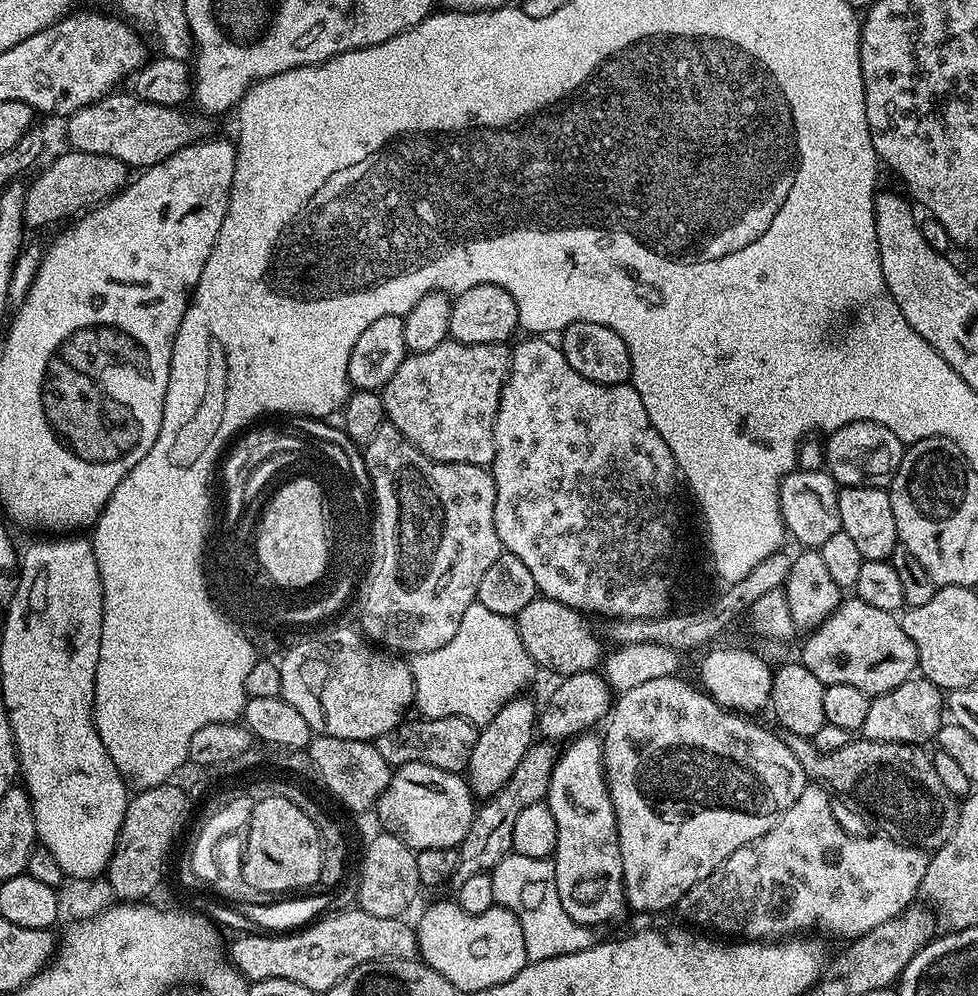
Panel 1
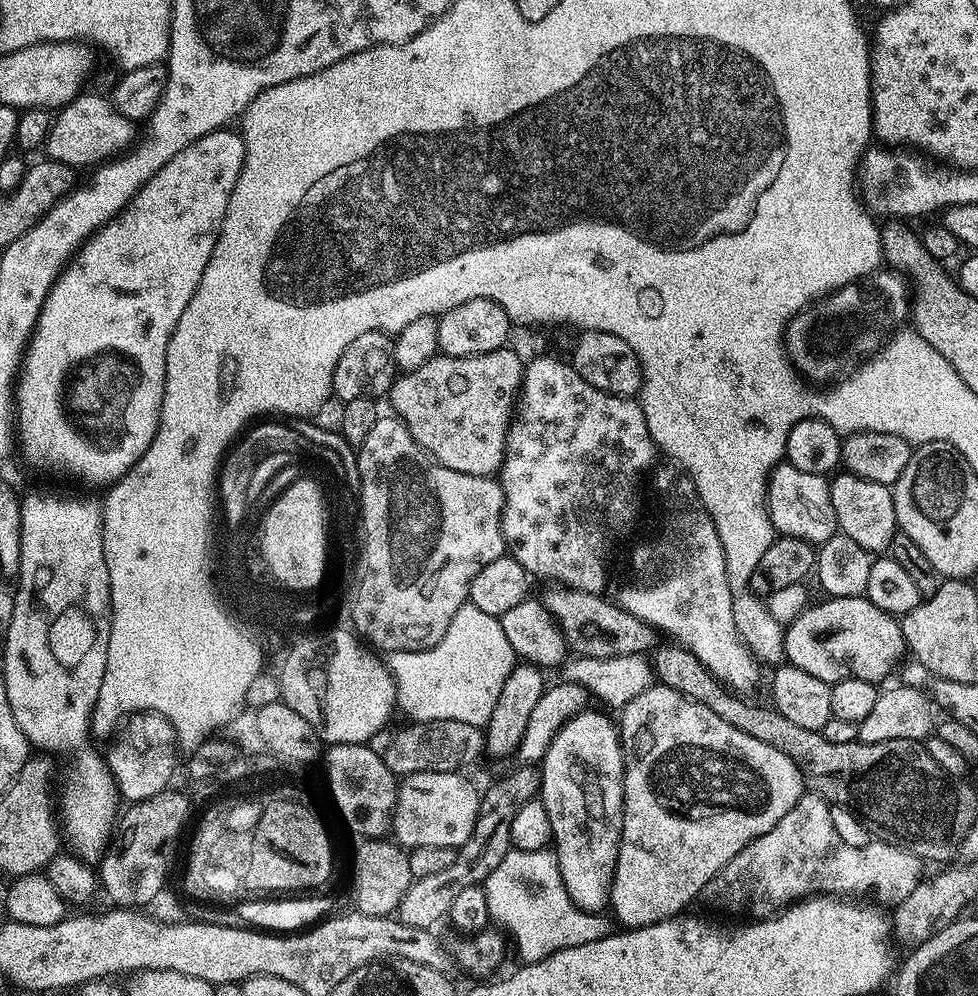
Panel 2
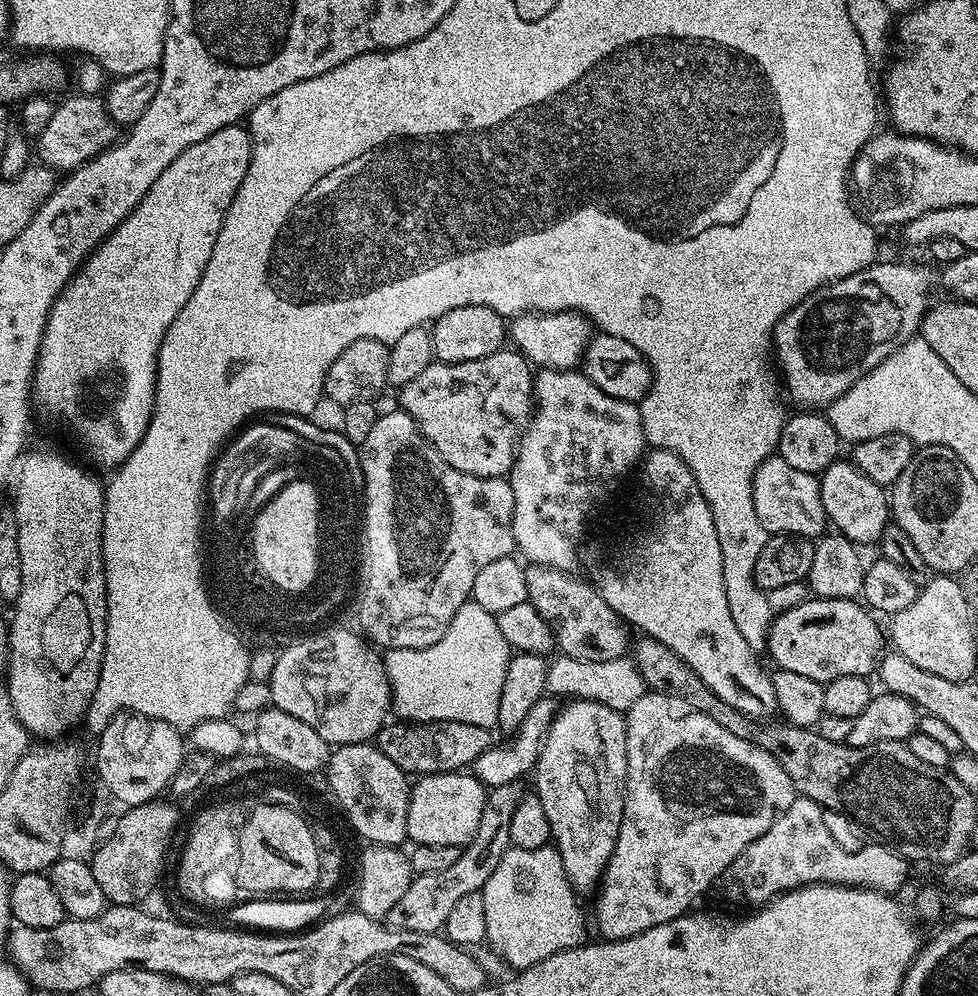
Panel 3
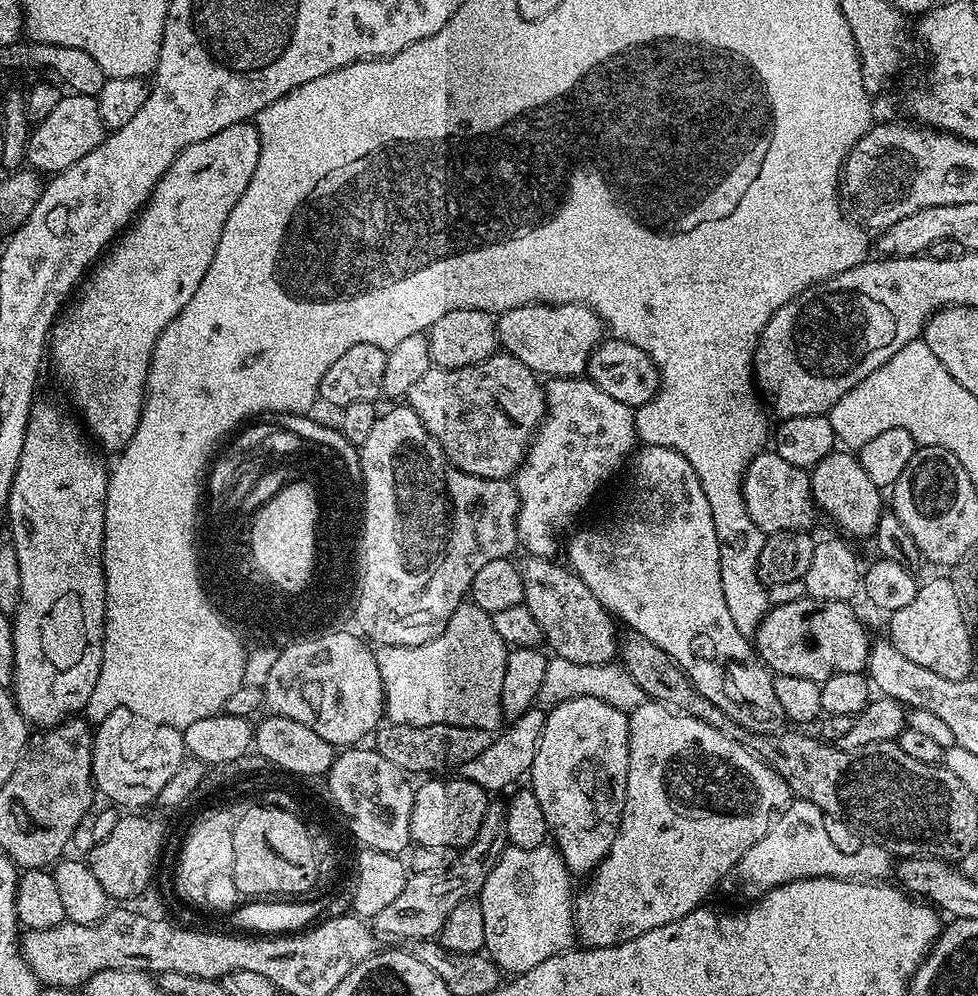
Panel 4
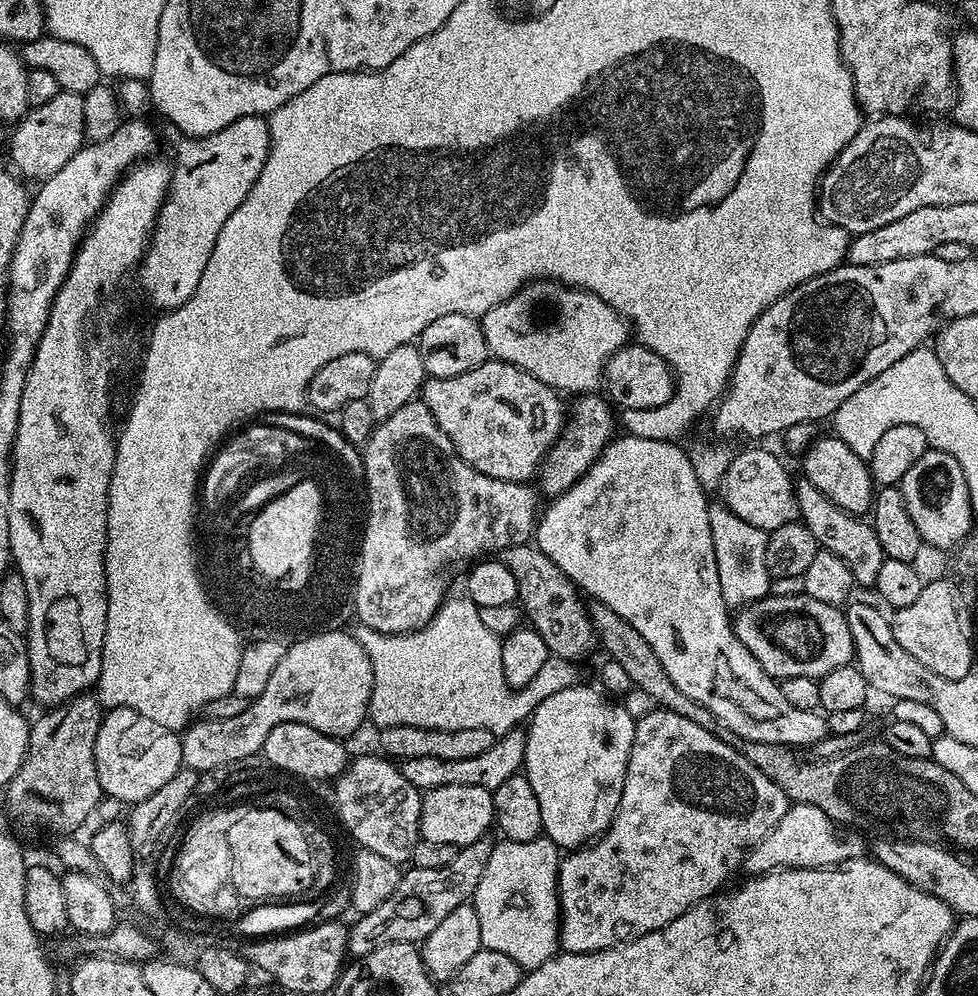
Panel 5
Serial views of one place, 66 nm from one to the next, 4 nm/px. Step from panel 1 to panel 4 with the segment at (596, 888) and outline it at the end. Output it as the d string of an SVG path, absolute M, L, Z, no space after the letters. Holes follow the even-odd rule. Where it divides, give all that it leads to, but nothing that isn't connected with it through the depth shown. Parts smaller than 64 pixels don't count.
M583 696L563 700L544 717L544 729L534 754L530 787L546 814L554 847L564 860L569 873L591 873L606 858L614 838L620 832L628 781L628 716L598 698Z

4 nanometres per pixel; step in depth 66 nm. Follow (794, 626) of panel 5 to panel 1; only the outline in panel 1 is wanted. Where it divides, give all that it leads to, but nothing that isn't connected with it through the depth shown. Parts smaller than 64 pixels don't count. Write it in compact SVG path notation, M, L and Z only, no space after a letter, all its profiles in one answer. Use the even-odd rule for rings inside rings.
M859 598L851 599L841 602L817 628L811 629L805 635L808 637L804 640L804 649L801 650L799 659L808 667L810 674L814 674L814 678L818 678L826 686L829 684L855 686L857 690L865 692L869 698L881 696L902 686L902 682L913 679L918 668L916 647L914 642L910 642L906 630L893 613L878 610L878 606L870 606Z

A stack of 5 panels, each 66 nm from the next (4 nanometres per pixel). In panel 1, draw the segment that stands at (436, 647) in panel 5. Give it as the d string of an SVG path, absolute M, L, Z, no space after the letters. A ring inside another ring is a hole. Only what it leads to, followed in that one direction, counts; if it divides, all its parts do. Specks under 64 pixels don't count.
M478 602L462 614L458 634L446 646L415 653L410 667L416 691L414 704L417 709L420 707L421 717L461 716L477 726L490 723L504 704L523 693L520 691L538 672L538 665L530 658L513 617L494 614L494 610L486 610Z

